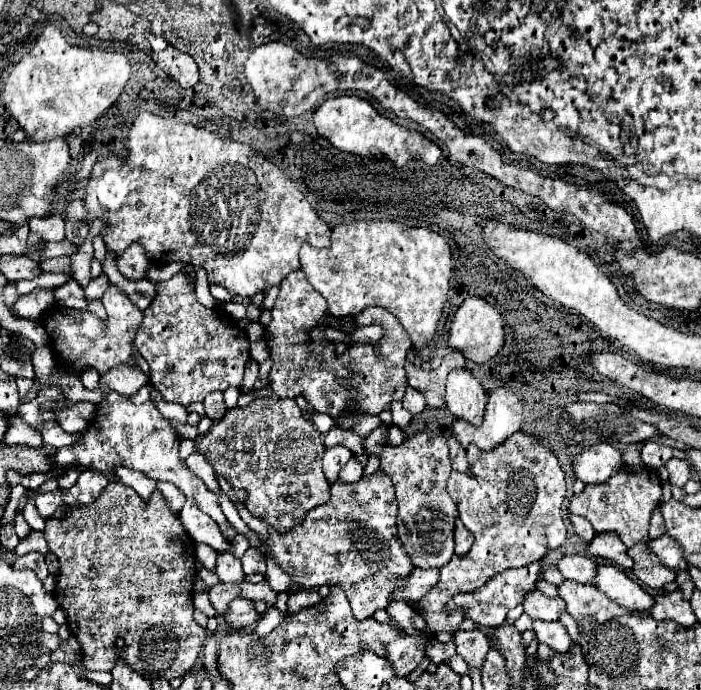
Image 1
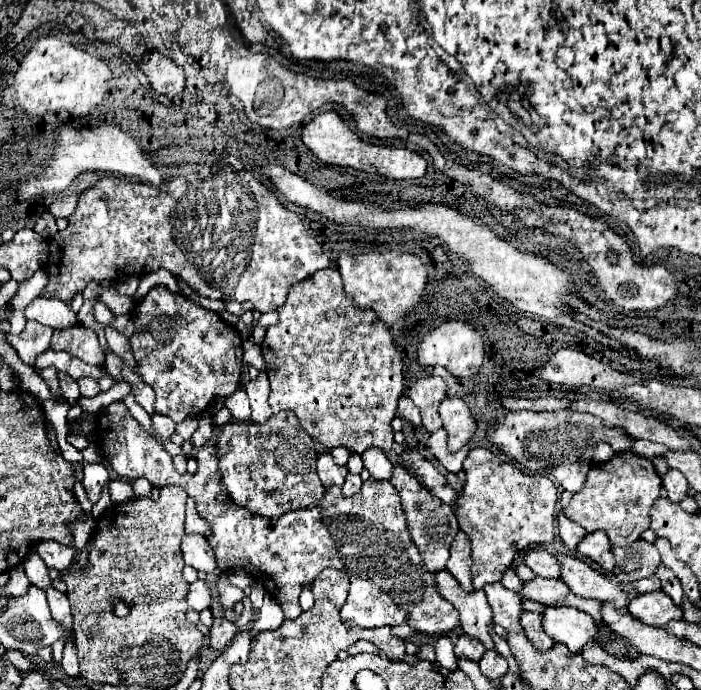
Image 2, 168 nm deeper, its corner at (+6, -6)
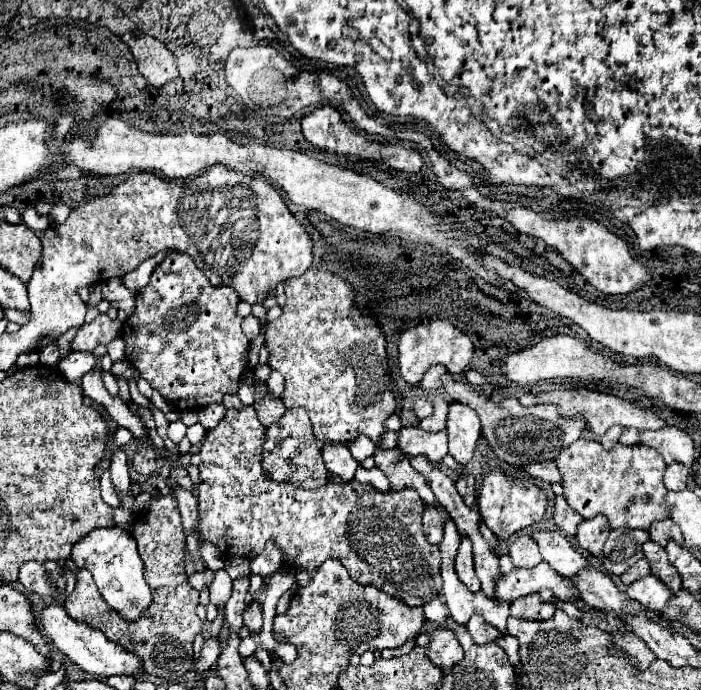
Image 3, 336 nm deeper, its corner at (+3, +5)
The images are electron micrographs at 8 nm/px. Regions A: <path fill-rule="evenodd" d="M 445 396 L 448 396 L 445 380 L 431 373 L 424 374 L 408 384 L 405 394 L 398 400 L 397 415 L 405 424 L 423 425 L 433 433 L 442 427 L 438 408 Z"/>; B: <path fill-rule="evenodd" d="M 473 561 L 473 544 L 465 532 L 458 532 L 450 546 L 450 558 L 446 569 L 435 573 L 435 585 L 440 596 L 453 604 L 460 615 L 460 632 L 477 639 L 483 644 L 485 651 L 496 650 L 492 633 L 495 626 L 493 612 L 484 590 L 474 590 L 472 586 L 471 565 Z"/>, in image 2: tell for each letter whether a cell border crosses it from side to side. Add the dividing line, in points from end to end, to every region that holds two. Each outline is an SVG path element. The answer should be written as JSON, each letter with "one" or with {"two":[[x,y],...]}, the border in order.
{"A":{"two":[[404,394],[419,410],[422,424]]},"B":{"two":[[445,569],[464,589],[467,591],[474,590]]}}

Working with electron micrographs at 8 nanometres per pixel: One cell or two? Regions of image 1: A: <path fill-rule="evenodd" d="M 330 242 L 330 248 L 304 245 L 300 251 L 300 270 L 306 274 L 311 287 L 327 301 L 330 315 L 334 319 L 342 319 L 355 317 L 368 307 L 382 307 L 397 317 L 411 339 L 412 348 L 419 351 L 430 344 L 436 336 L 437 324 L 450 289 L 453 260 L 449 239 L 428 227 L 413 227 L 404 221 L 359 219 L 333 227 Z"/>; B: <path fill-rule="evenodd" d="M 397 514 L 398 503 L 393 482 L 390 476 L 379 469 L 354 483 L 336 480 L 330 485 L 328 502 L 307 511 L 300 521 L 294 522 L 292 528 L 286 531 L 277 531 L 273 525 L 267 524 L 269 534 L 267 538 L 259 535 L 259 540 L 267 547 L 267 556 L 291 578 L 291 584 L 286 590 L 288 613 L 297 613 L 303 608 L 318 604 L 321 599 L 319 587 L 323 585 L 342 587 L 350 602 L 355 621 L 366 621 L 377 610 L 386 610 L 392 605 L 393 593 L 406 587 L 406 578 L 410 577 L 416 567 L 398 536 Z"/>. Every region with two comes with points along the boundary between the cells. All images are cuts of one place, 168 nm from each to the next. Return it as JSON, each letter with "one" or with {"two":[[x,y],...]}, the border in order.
{"A":"one","B":"one"}

